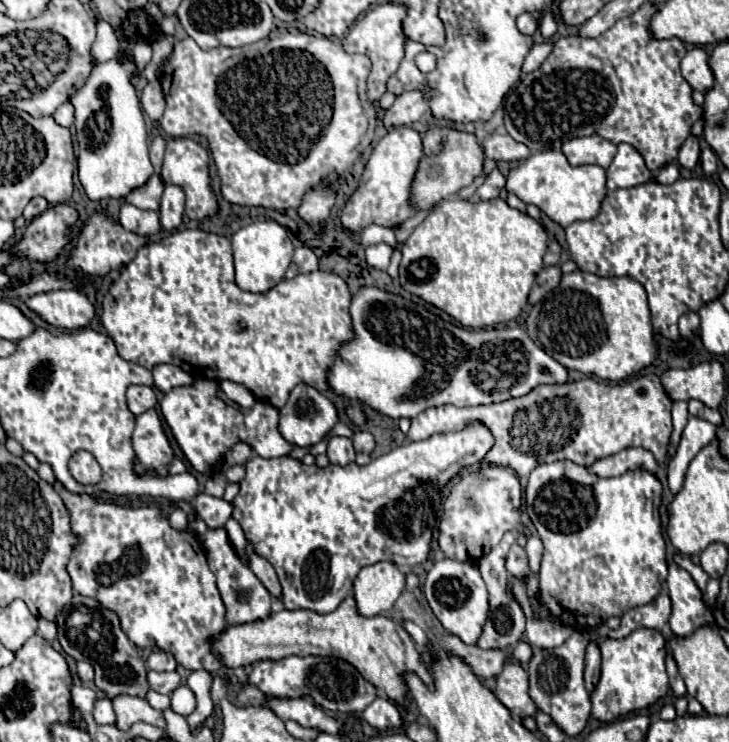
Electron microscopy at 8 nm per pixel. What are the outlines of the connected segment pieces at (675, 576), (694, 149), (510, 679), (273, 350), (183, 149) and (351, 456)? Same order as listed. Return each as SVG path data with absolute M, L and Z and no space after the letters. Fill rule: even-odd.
M675 562L669 564L667 590L673 602L673 614L669 626L675 638L689 638L703 624L711 622L711 612L705 610L695 580L685 568L677 566Z
M689 136L685 140L685 144L681 146L679 150L679 156L677 156L679 164L687 170L693 170L697 166L697 160L699 160L699 144L697 144L697 138L695 136Z
M507 662L497 676L495 696L513 712L513 716L533 716L535 704L529 698L529 676L517 662Z
M177 230L165 238L161 238L159 242L153 242L149 246L143 246L137 256L133 258L131 264L125 266L125 270L117 276L117 280L113 280L113 286L109 286L107 294L103 296L101 302L101 324L107 330L107 334L113 338L117 352L121 358L129 360L129 362L137 362L145 368L155 368L157 364L169 362L175 364L179 368L183 368L187 374L193 374L195 380L231 380L235 384L243 384L259 402L269 402L275 408L285 406L289 392L293 390L293 386L297 386L301 380L305 384L315 386L321 394L329 392L329 382L325 382L325 370L329 370L329 366L333 366L333 358L337 358L337 346L341 346L341 342L349 342L349 338L353 338L353 326L349 326L349 302L351 302L351 290L347 286L347 282L333 274L333 272L309 272L309 274L299 274L291 280L281 280L277 286L273 286L269 292L265 294L255 294L255 292L245 292L235 284L235 268L233 268L233 254L231 254L231 242L225 236L219 234L211 234L211 232L203 232L203 230Z
M169 138L167 140L161 178L165 184L175 184L175 186L183 188L183 192L187 196L185 214L191 220L205 220L205 218L219 214L219 200L211 186L211 176L209 176L209 160L211 160L209 152L193 138Z
M333 436L329 440L329 446L327 446L327 458L331 464L339 464L339 466L345 466L349 462L355 460L355 450L353 450L353 444L349 438L341 438L341 436Z

